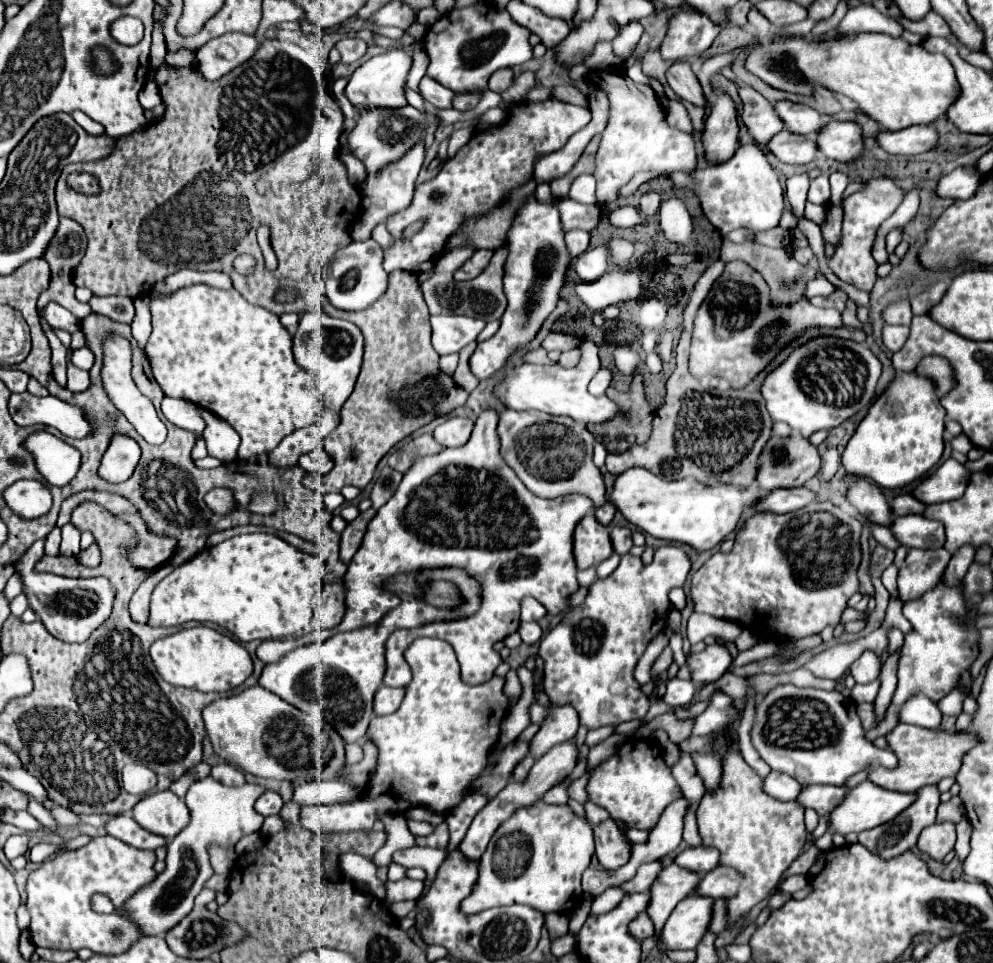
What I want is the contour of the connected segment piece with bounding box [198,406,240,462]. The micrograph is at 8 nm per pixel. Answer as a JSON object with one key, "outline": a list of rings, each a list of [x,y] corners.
{"outline":[[[198,406],[198,412],[206,420],[204,440],[208,446],[208,454],[222,462],[234,460],[236,452],[238,452],[238,444],[240,444],[240,436],[236,436],[236,430],[200,406]]]}

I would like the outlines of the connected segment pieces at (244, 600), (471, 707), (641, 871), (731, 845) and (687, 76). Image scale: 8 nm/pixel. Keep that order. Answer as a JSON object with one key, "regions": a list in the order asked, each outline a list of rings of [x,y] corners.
{"regions":[[[[240,534],[230,540],[224,540],[218,546],[204,548],[192,560],[176,566],[152,592],[148,624],[178,626],[190,620],[218,622],[242,642],[294,636],[308,626],[312,614],[310,600],[320,590],[320,580],[322,576],[326,576],[326,572],[328,564],[322,558],[304,554],[274,534]]],[[[418,638],[404,654],[414,678],[406,686],[400,708],[394,714],[370,720],[366,736],[378,746],[378,766],[372,774],[370,792],[350,804],[302,806],[299,819],[302,828],[316,834],[352,832],[356,828],[370,830],[378,810],[406,812],[420,804],[446,814],[462,800],[462,792],[484,768],[486,756],[498,740],[500,722],[510,710],[502,690],[506,680],[494,676],[482,686],[464,684],[452,646],[444,640],[434,645],[428,644],[428,640],[436,638]]],[[[660,860],[650,862],[650,864],[644,864],[644,866],[638,868],[638,872],[636,872],[636,876],[632,880],[628,880],[628,882],[622,884],[622,888],[628,894],[632,894],[632,892],[648,892],[650,886],[654,884],[654,880],[658,878],[658,874],[662,872],[662,868],[664,866],[662,866]]],[[[730,746],[722,748],[722,780],[718,788],[710,794],[704,794],[698,806],[698,828],[704,846],[714,846],[720,850],[720,864],[732,866],[742,872],[738,894],[728,902],[728,920],[734,924],[740,916],[748,914],[758,902],[762,902],[772,888],[776,888],[784,870],[800,856],[800,848],[806,844],[806,828],[804,828],[804,808],[798,802],[782,802],[768,796],[762,790],[762,778],[744,762],[740,750]]],[[[688,62],[672,64],[666,72],[666,80],[678,96],[690,100],[696,106],[702,106],[702,108],[706,106],[706,100],[702,96],[702,86],[700,86],[700,82],[698,82],[698,78],[692,72]]]]}

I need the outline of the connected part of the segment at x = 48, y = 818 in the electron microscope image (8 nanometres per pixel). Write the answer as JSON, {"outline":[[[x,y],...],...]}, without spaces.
{"outline":[[[27,796],[29,798],[28,809],[30,814],[34,816],[42,825],[50,829],[57,828],[58,824],[54,818],[52,818],[52,815],[45,808],[43,808],[42,804],[32,796]]]}

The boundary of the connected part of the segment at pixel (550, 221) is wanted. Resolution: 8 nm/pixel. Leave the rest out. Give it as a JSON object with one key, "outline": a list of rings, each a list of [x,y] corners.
{"outline":[[[528,200],[528,204],[516,214],[512,222],[512,228],[508,232],[508,246],[510,254],[504,266],[504,292],[508,296],[508,308],[502,316],[498,332],[492,338],[480,342],[470,358],[472,374],[478,380],[486,380],[494,372],[502,370],[516,350],[534,340],[544,320],[560,300],[560,290],[564,286],[564,276],[570,264],[560,214],[552,204]]]}

